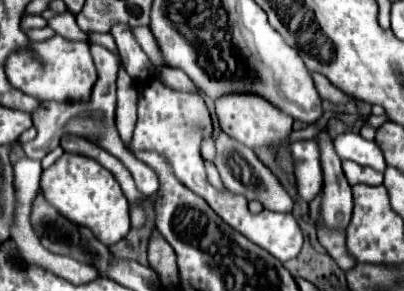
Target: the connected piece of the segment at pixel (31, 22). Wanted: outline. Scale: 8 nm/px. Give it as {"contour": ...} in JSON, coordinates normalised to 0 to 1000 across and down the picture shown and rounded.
{"contour":[[[59,55],[50,76],[54,110],[64,110],[74,96],[109,96],[109,89],[114,89],[114,69],[104,55]]]}

